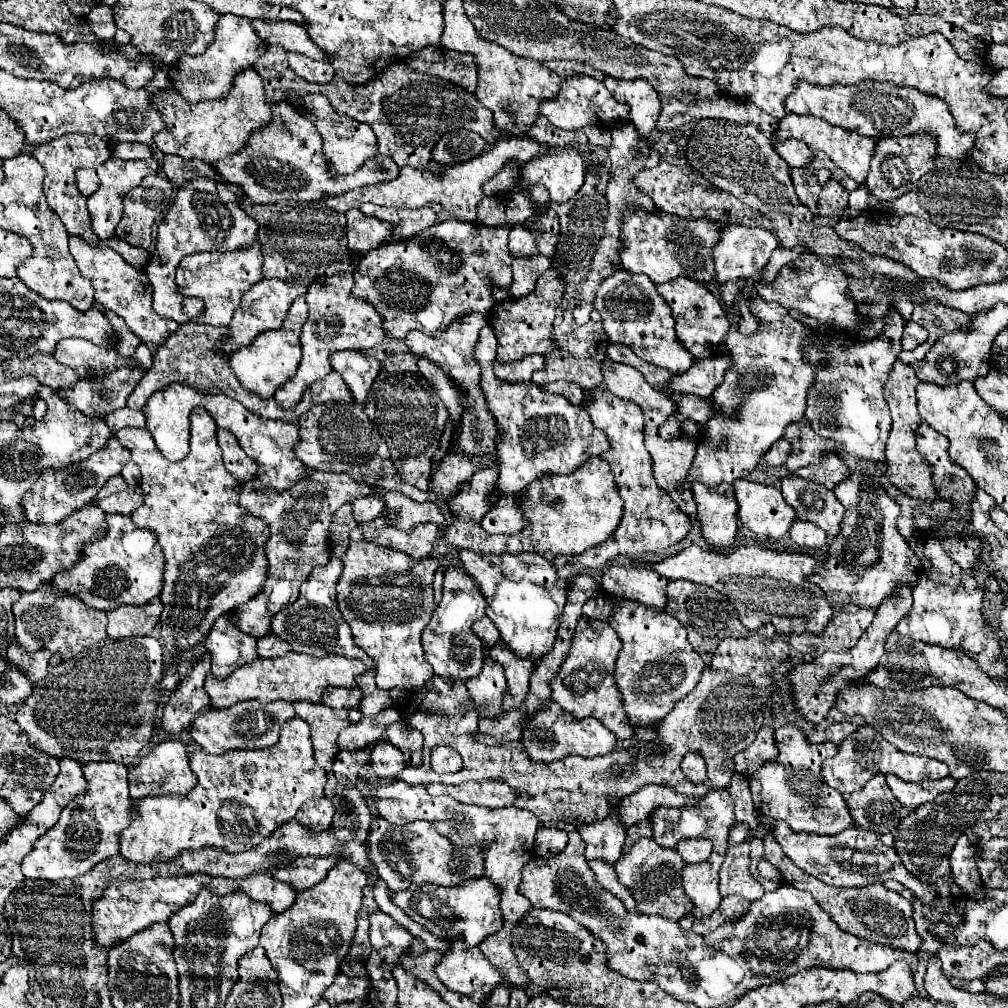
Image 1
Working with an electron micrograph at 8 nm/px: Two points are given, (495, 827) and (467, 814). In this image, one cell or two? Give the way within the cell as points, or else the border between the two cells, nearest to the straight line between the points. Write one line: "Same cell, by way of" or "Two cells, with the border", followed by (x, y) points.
Same cell, by way of (490, 828)

